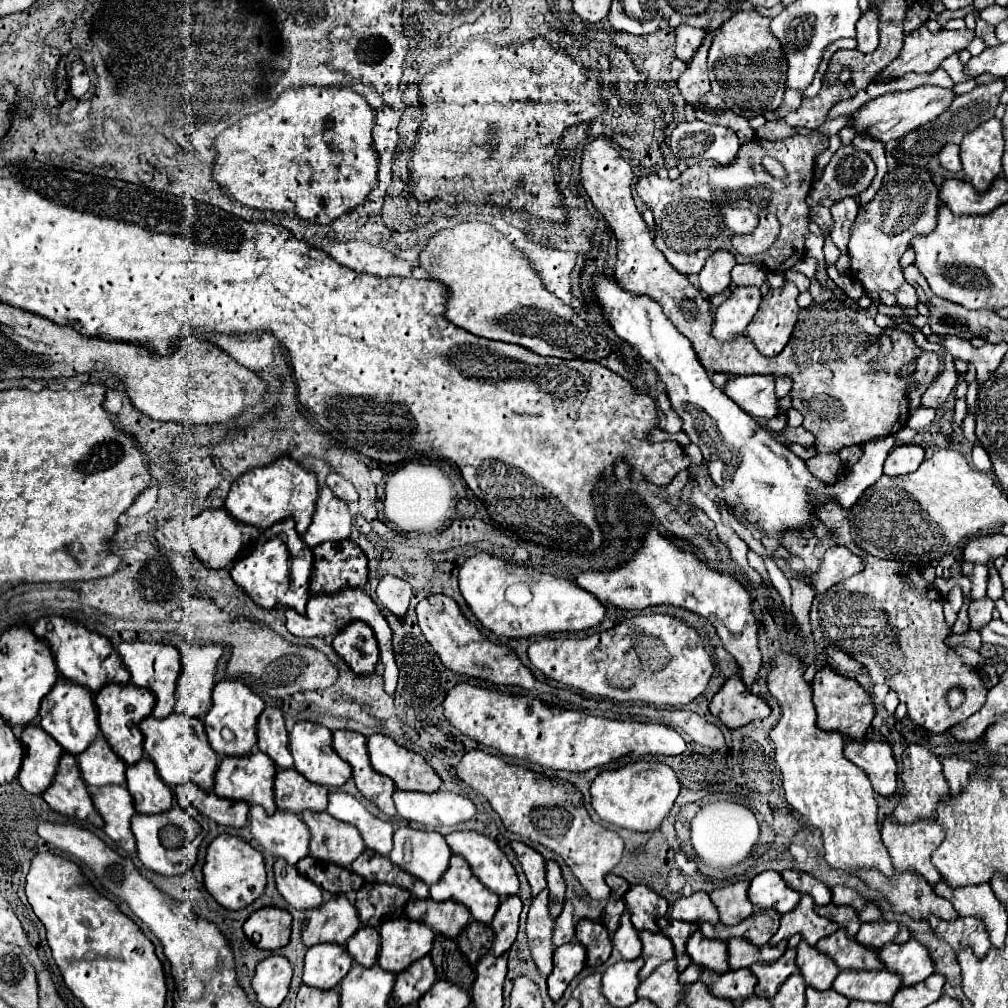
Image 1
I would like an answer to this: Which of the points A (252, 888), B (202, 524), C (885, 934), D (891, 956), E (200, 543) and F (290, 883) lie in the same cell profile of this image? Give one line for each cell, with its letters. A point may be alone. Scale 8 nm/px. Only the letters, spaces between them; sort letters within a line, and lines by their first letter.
A
B E
C
D
F

